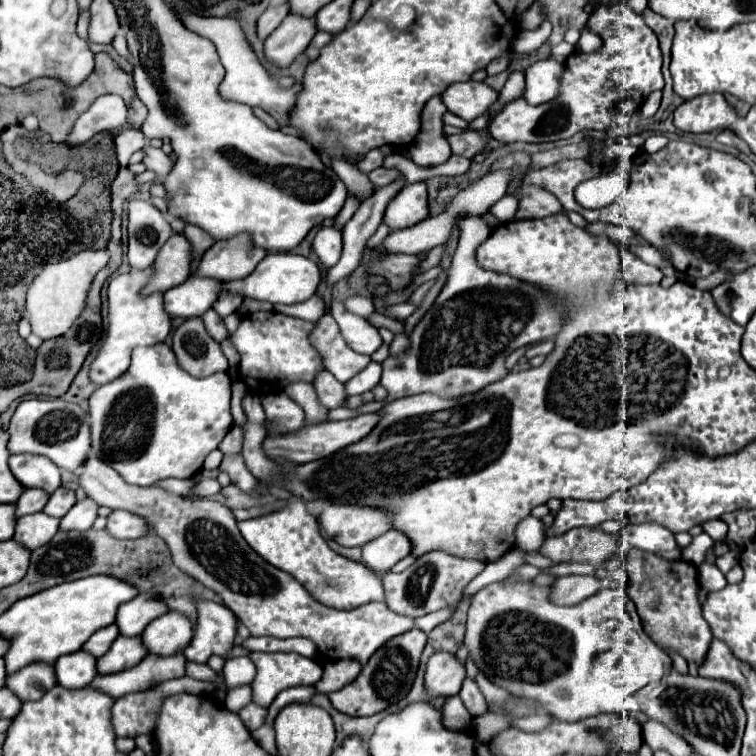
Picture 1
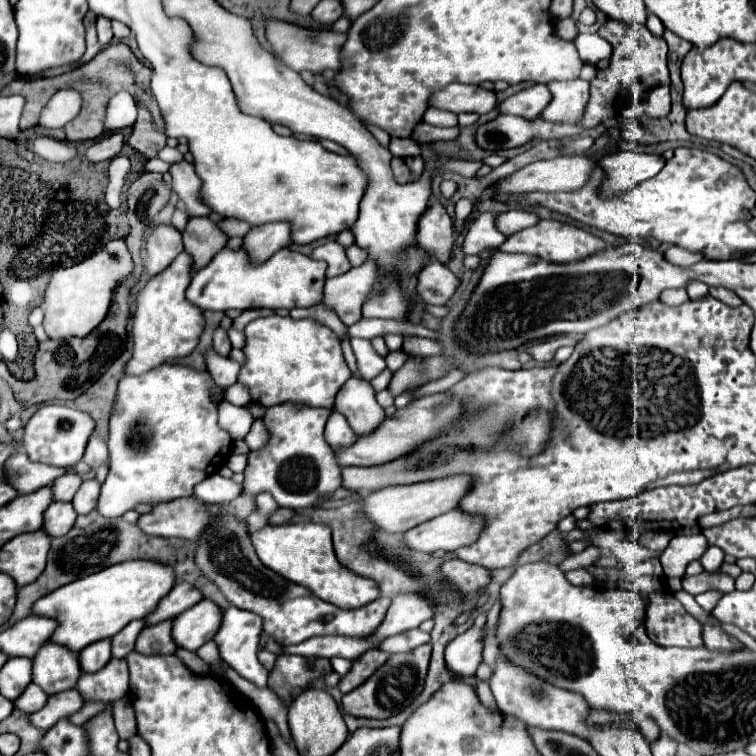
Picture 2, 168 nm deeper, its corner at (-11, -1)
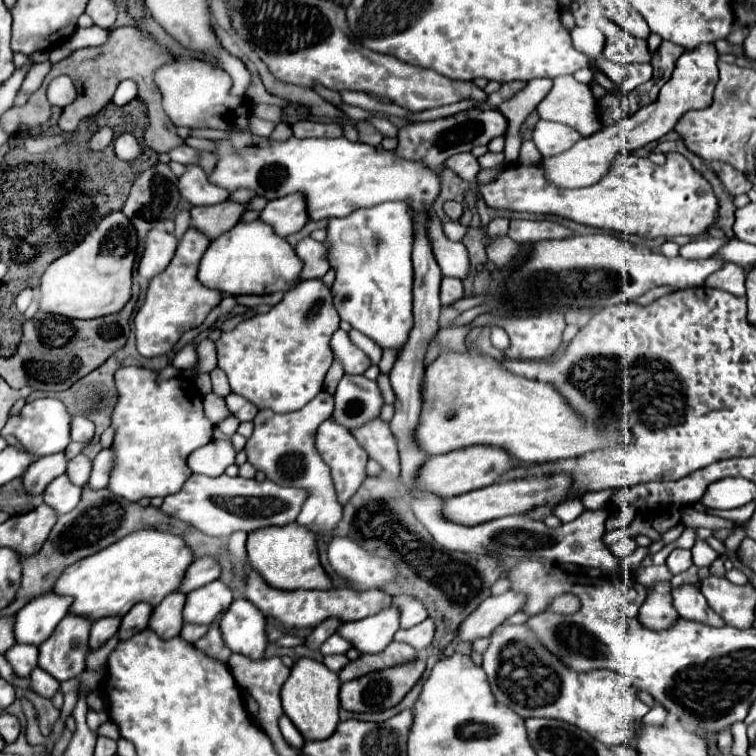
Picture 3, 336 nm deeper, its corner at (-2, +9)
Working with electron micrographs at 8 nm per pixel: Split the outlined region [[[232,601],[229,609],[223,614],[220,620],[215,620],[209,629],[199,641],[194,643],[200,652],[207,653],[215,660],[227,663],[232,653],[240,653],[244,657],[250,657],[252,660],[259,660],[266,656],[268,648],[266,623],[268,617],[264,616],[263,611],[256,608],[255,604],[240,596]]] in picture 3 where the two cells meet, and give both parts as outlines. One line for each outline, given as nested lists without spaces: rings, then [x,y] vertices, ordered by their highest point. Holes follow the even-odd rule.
[[[246,597],[240,598],[232,601],[229,609],[221,616],[220,632],[232,653],[259,660],[266,656],[268,648],[265,633],[268,617]]]
[[[215,620],[211,626],[209,626],[206,635],[201,637],[194,645],[196,645],[196,648],[200,649],[200,652],[207,653],[208,656],[213,657],[215,660],[227,663],[229,657],[231,657],[232,651],[223,640],[219,622],[220,620]]]

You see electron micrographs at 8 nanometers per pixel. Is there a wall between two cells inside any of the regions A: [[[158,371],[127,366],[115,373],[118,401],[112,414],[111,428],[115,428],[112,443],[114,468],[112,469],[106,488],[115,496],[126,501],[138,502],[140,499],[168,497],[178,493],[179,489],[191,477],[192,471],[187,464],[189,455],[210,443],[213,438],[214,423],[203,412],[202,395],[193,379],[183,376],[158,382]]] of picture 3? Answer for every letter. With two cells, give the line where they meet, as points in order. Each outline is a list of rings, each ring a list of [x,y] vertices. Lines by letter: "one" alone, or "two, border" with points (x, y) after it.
A: one

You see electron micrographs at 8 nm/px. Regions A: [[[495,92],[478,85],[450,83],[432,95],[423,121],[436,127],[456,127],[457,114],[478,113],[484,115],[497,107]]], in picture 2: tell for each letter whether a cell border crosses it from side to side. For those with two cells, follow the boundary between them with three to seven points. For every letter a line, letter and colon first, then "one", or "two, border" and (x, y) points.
A: two, border (429, 106), (449, 110), (456, 114)

